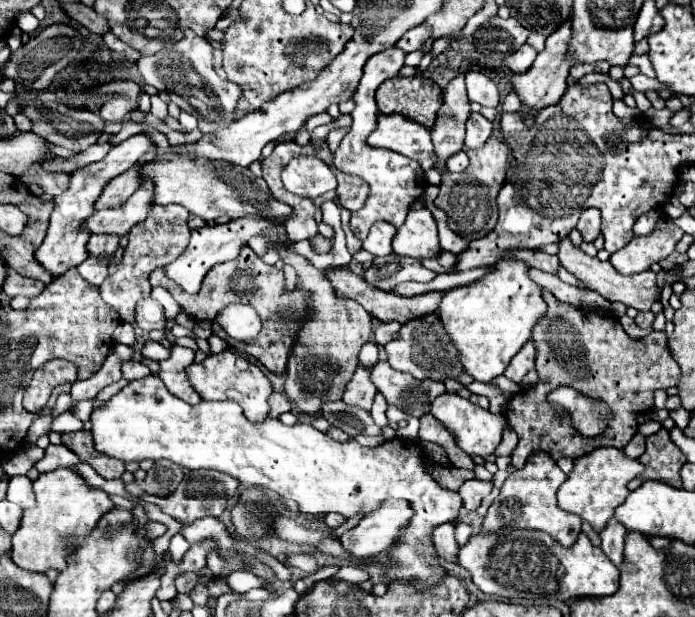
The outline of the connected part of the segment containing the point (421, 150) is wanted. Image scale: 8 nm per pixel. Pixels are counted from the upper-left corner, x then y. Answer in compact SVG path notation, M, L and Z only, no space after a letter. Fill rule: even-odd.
M378 114L376 128L368 136L368 146L404 154L416 160L424 172L436 162L430 130L402 114Z

